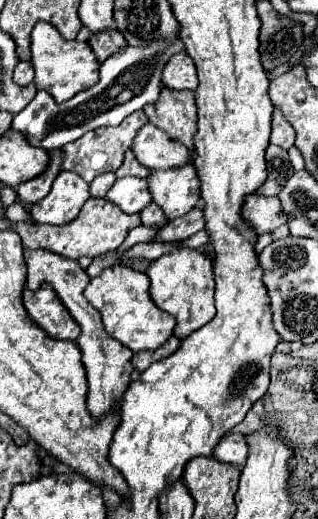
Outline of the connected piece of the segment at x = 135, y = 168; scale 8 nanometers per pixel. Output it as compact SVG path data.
M127 150L123 164L121 164L121 168L119 168L115 174L117 174L117 178L123 178L123 176L139 176L139 178L145 178L147 172L149 172L149 170L135 160L133 152Z

